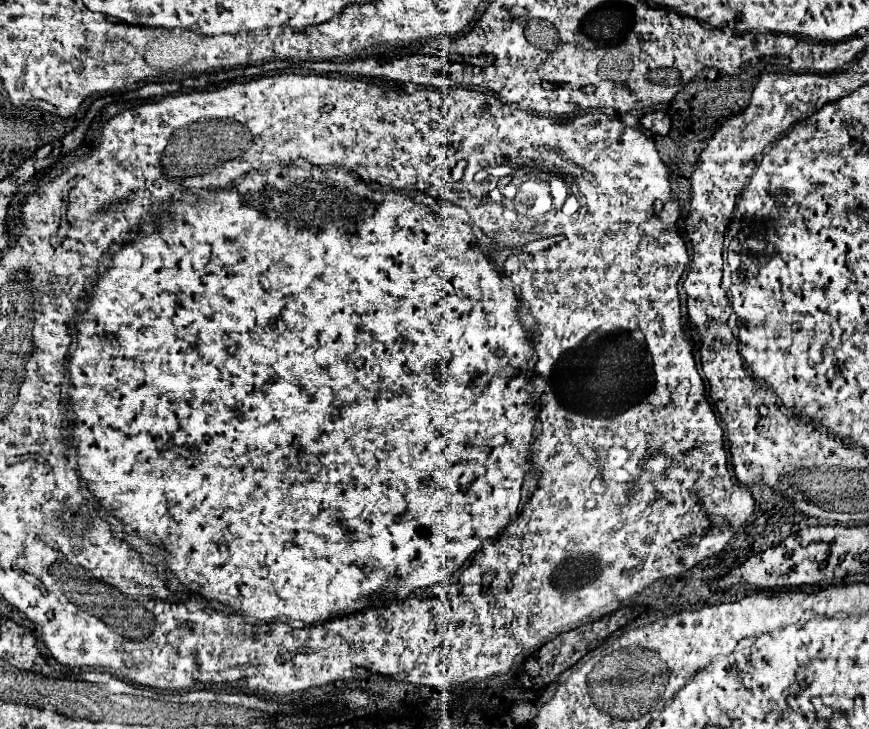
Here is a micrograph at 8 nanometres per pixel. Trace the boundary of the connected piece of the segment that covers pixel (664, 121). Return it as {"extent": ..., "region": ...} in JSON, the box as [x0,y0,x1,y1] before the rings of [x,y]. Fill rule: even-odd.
{"extent":[640,110,670,136],"region":[[[662,110],[644,114],[642,120],[640,120],[640,124],[642,124],[646,130],[650,130],[652,134],[662,134],[662,136],[664,136],[664,134],[668,134],[668,130],[670,130],[670,118],[668,118]]]}

